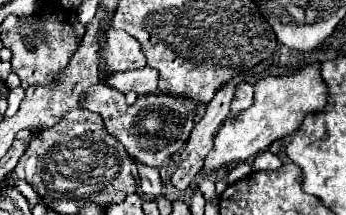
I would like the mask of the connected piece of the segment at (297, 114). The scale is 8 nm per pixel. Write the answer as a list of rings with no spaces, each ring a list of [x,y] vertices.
[[[311,63],[299,69],[291,77],[261,77],[255,85],[255,101],[249,109],[233,115],[233,119],[225,119],[223,125],[215,133],[215,145],[205,157],[203,173],[215,173],[227,165],[243,163],[249,157],[265,151],[273,141],[285,139],[287,135],[295,133],[301,125],[303,117],[311,111],[323,109],[327,103],[327,85],[321,79],[321,63]]]

